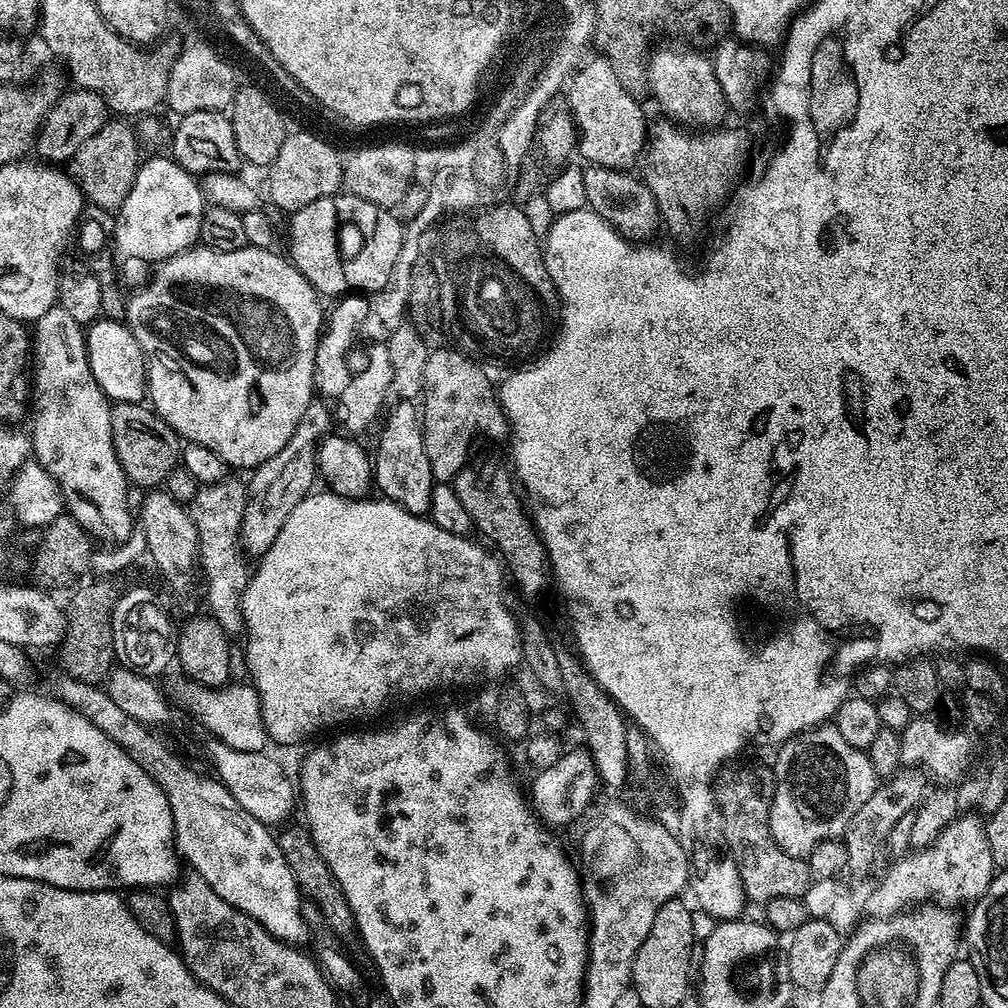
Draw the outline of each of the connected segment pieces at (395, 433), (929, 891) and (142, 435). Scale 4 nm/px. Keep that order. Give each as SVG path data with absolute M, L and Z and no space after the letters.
M396 400L388 412L388 425L384 432L392 436L374 448L374 484L383 499L402 506L410 514L424 516L431 504L431 490L434 485L430 458L426 458L423 443L417 437L422 432L422 420L418 408L411 400Z
M960 814L928 848L912 850L888 868L888 873L872 888L864 900L864 916L887 918L898 916L913 906L931 902L937 906L971 905L987 893L996 864L988 849L985 823L972 814Z
M147 403L111 405L110 430L113 450L121 464L129 485L136 484L143 490L152 490L163 485L170 470L178 467L182 460L182 440L163 418Z

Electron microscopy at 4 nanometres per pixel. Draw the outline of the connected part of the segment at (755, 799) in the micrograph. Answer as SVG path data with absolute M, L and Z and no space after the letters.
M732 772L722 780L714 788L714 812L717 817L720 815L718 832L724 835L723 847L738 872L743 895L759 902L791 896L803 897L810 883L805 861L799 856L786 854L773 842L768 830L769 801L765 793L764 796L760 793L755 774Z

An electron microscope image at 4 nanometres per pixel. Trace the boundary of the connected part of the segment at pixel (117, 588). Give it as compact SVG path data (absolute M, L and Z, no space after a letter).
M92 578L73 596L67 597L66 631L59 645L60 664L69 676L87 684L99 685L114 667L112 651L112 611L118 602L122 585L116 578Z

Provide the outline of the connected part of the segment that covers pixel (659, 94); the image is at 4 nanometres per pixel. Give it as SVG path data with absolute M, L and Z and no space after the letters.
M660 44L647 53L646 84L665 117L684 126L712 126L719 121L716 119L726 111L726 105L712 65L709 57L707 60L684 44Z

